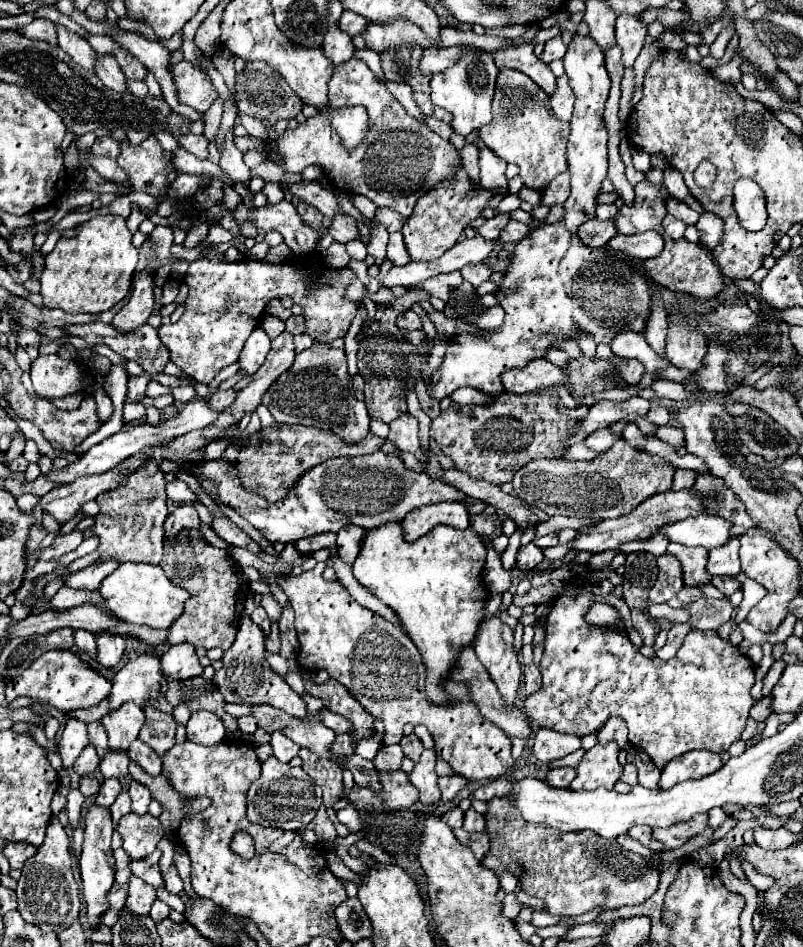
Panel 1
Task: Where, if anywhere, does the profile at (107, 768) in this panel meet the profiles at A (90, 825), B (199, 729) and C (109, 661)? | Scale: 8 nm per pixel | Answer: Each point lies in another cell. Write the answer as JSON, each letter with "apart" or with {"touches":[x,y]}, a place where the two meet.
{"A":"apart","B":"apart","C":"apart"}

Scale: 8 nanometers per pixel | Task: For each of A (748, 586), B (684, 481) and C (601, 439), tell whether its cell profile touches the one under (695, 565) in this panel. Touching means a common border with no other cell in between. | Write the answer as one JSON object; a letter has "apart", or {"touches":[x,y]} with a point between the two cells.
{"A":"apart","B":"apart","C":"apart"}

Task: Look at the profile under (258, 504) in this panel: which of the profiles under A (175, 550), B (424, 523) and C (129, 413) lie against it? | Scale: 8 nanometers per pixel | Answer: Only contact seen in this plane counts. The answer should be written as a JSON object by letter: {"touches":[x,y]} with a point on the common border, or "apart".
{"A":"apart","B":{"touches":[433,503]},"C":"apart"}

